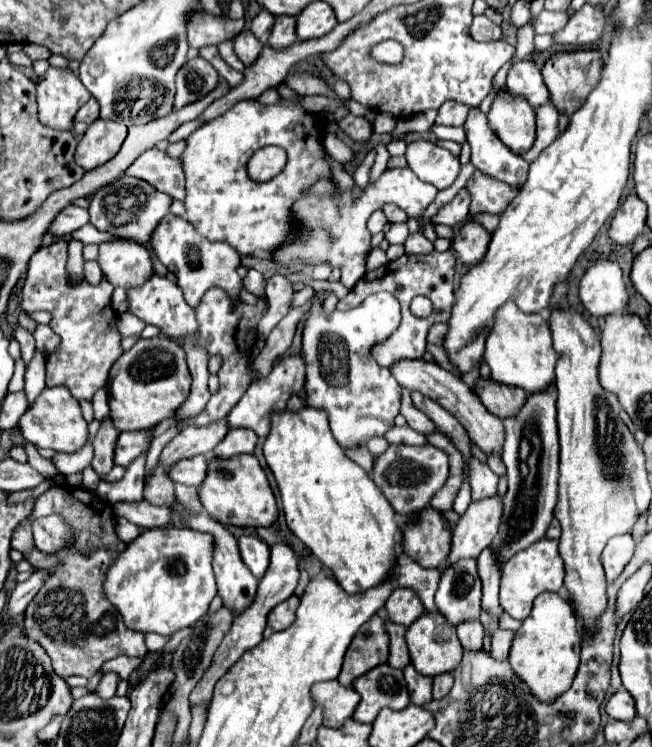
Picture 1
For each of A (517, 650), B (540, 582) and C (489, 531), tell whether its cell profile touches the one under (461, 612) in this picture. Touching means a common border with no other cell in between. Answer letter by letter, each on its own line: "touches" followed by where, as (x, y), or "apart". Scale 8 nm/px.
A: apart
B: apart
C: touches (458, 561)

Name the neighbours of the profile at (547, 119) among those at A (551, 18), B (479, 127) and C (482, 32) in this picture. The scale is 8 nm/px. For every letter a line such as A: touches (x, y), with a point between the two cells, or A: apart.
A: apart
B: touches (524, 159)
C: apart

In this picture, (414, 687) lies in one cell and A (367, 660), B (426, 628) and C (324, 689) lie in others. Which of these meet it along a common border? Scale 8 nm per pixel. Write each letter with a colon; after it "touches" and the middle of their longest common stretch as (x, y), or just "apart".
A: apart
B: touches (421, 673)
C: apart

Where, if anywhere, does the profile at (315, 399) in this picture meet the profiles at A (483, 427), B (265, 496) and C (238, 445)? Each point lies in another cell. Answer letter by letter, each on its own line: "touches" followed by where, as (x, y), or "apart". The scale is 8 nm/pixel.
A: touches (395, 378)
B: apart
C: apart

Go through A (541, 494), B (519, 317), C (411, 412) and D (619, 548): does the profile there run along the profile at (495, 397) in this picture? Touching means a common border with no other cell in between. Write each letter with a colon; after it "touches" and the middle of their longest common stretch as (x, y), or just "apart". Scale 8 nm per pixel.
A: touches (519, 408)
B: touches (510, 385)
C: apart
D: apart

